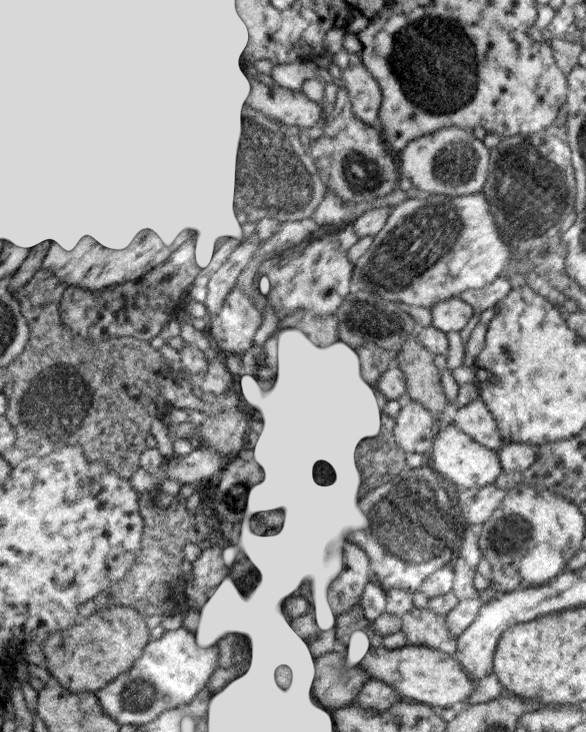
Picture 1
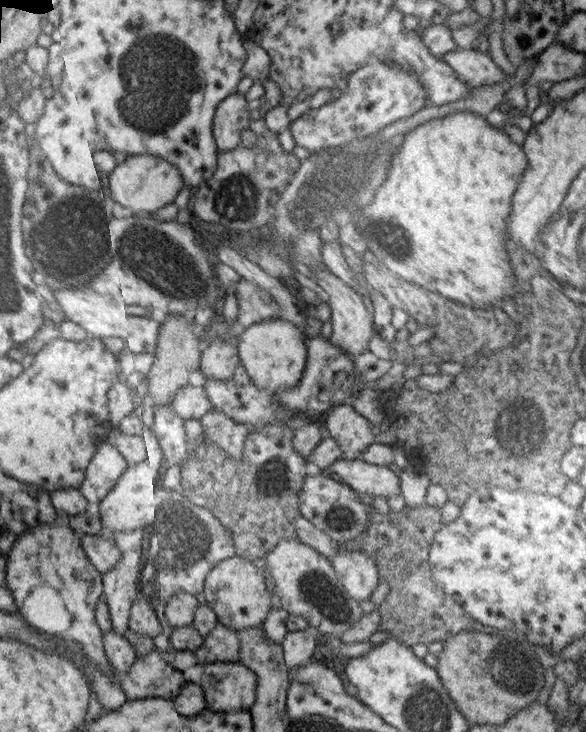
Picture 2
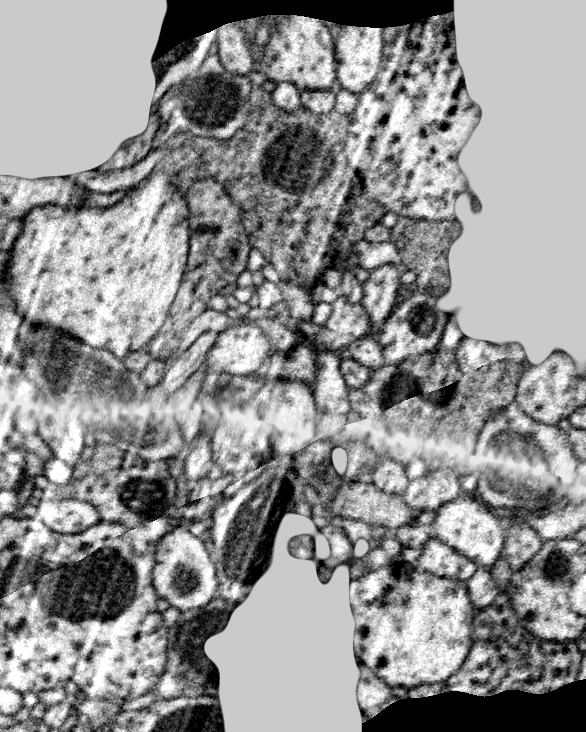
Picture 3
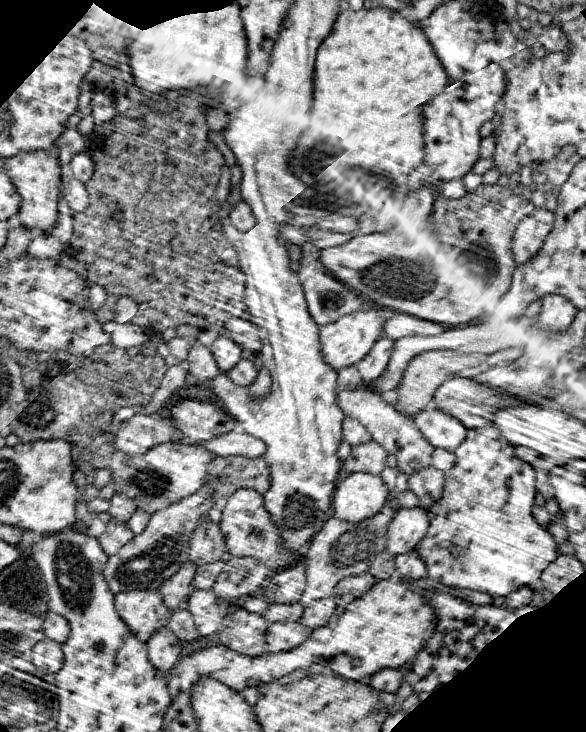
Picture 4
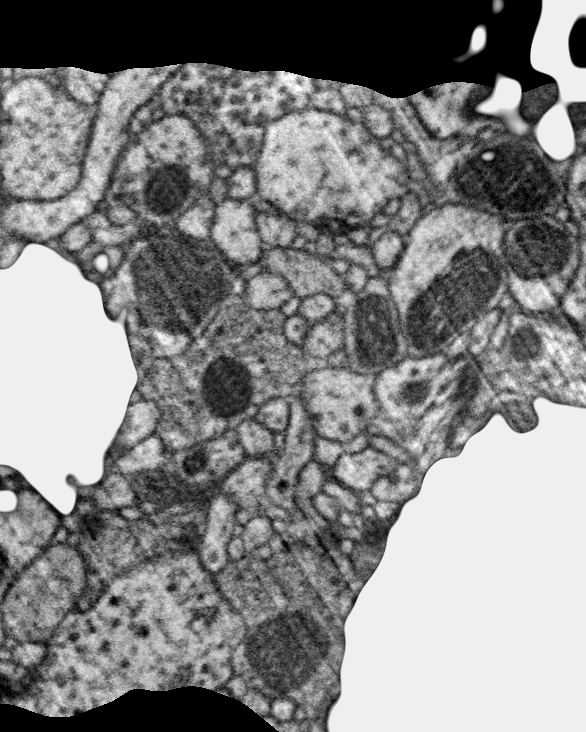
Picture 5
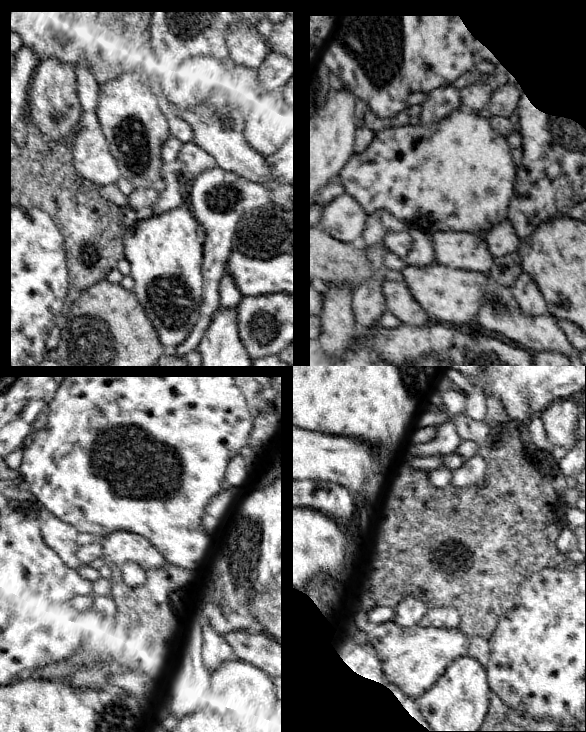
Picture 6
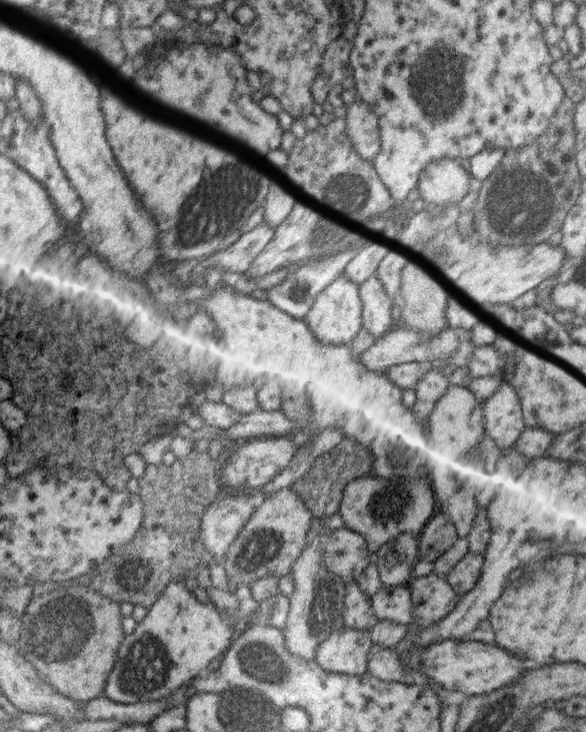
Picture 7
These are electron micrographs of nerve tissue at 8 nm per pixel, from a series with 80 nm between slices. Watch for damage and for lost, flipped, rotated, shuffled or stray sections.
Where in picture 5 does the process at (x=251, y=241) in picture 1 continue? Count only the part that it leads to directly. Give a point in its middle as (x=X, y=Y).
(x=396, y=488)

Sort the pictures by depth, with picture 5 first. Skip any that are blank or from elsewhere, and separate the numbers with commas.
5, 1, 3, 2, 6, 7, 4

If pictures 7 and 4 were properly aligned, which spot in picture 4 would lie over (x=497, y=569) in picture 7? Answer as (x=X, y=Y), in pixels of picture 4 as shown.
(x=301, y=655)

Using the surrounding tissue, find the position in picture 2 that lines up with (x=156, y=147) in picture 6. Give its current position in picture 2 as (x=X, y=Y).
(x=309, y=610)

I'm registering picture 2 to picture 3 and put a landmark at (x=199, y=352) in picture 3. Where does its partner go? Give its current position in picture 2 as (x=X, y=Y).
(x=356, y=294)

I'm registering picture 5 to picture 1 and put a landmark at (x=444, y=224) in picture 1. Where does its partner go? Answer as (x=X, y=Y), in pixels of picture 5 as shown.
(x=476, y=264)

